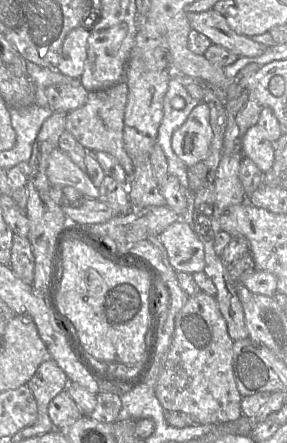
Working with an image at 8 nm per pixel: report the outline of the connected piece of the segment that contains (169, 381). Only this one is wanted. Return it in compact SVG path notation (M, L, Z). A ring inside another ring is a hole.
M203 291L189 296L175 318L172 344L154 389L163 409L187 413L195 418L196 424L203 425L240 419L243 397L233 376L233 342L216 298Z

